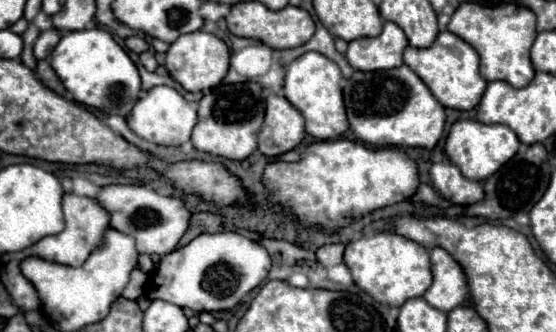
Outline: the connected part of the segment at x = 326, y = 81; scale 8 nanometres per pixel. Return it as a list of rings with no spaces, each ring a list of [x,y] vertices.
[[[316,52],[302,54],[286,68],[284,96],[304,116],[306,134],[310,134],[316,140],[336,140],[340,134],[348,130],[340,82],[342,82],[340,68],[332,60]]]

